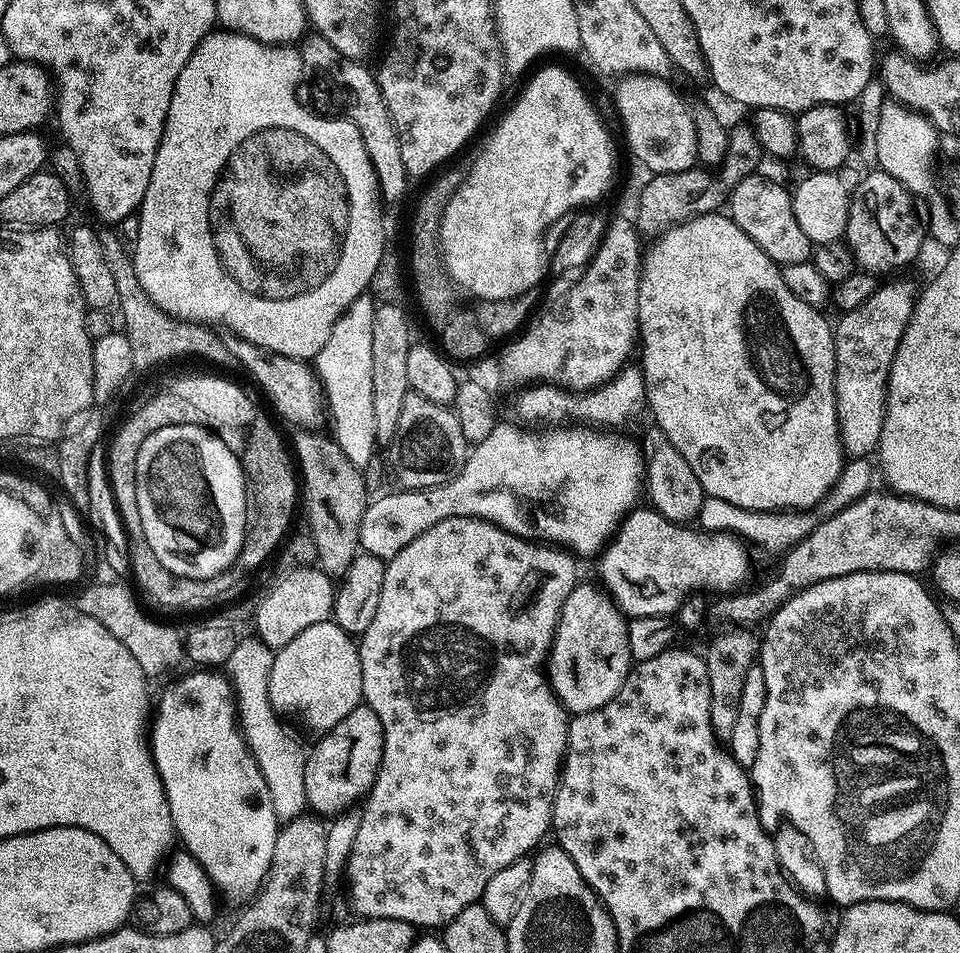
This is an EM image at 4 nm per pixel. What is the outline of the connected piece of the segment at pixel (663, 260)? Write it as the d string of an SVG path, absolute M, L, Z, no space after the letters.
M719 211L681 220L661 231L642 256L642 279L638 290L638 356L644 374L646 408L652 411L655 427L670 438L674 450L690 462L690 470L702 482L705 497L722 498L755 512L812 510L834 486L844 468L846 457L840 445L840 427L836 417L836 338L833 325L828 325L819 308L811 308L802 298L790 294L781 265L776 264L732 221L731 215Z

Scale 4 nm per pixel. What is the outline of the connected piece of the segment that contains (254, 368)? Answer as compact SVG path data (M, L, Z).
M231 334L223 337L226 350L230 350L233 359L240 362L246 371L264 387L270 403L276 407L276 412L284 420L292 424L300 424L301 429L316 430L326 420L326 395L320 377L316 375L311 363L295 360L289 356L283 356L277 352L266 352L257 344L251 344L249 340L241 336Z

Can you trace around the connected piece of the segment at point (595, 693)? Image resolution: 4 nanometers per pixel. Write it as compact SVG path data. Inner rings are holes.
M578 582L560 611L560 621L556 623L556 636L552 640L550 659L546 664L547 675L561 704L572 714L598 710L598 706L606 706L606 702L610 702L610 698L618 694L633 667L628 620L624 613L603 587L595 588L592 584Z

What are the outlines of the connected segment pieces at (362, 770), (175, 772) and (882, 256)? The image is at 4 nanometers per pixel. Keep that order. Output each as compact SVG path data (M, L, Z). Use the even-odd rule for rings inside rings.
M361 702L315 742L304 761L308 808L321 817L335 818L359 805L374 786L384 749L382 722L372 708Z
M192 670L190 674L179 677L184 688L178 687L175 682L168 684L168 689L160 696L160 705L155 705L154 719L150 724L150 747L152 760L156 763L156 772L162 778L162 784L166 790L166 798L170 802L170 814L176 827L179 843L186 851L203 866L206 874L212 880L215 891L222 897L229 896L232 900L244 900L248 902L259 893L268 871L272 868L272 855L274 854L274 842L278 831L278 821L274 814L274 806L270 802L270 790L266 790L266 778L258 770L256 760L248 750L243 735L238 727L238 717L234 707L232 687L227 679L220 684L220 688L212 688L212 680L217 680L221 673L216 670Z
M873 170L860 180L851 193L846 243L853 252L855 263L863 271L875 274L904 268L920 252L926 240L926 224L916 213L917 201L911 192L890 174Z

